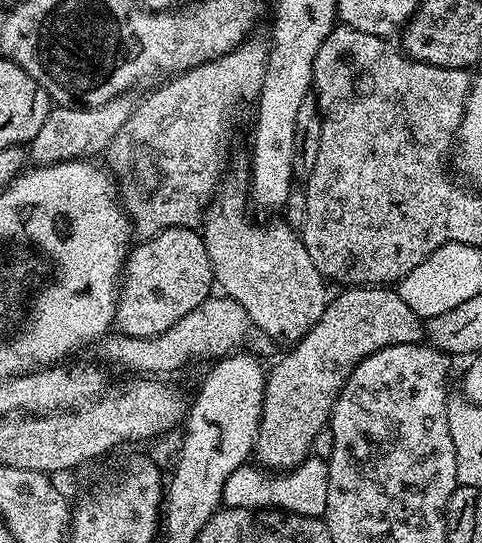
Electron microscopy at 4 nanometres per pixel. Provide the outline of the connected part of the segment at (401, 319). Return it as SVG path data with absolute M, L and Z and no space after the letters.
M352 284L344 289L348 290L329 301L320 319L289 349L292 351L282 355L276 367L267 371L262 416L254 451L255 461L261 467L273 472L293 470L310 457L318 432L322 432L332 421L332 409L341 388L362 359L387 346L420 344L425 341L425 323L416 315L414 308L409 308L406 300L402 300L399 289L384 284Z

